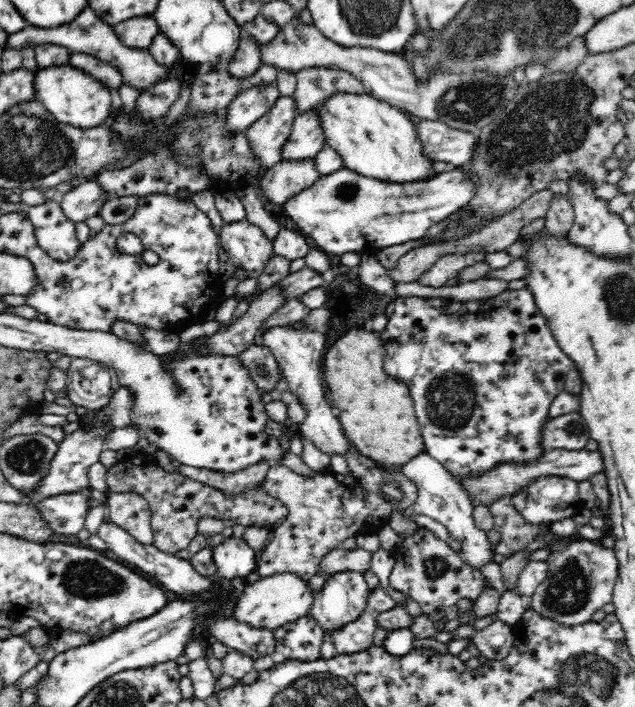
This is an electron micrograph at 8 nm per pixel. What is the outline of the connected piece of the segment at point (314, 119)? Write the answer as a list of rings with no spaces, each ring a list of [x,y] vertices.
[[[316,109],[296,115],[294,122],[292,122],[290,135],[280,152],[282,159],[314,159],[318,152],[327,146],[324,127],[320,127],[320,119],[316,115]]]

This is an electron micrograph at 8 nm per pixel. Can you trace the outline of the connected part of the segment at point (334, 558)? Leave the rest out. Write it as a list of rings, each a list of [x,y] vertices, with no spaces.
[[[341,546],[330,550],[324,560],[320,562],[318,572],[323,571],[328,574],[338,572],[359,572],[364,574],[371,570],[372,552],[356,547],[353,550],[344,549]]]

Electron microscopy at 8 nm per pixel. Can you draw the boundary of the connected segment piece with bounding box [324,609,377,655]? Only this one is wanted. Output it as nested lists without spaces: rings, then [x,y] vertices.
[[[367,609],[360,612],[358,619],[343,625],[338,631],[324,631],[325,636],[334,643],[338,655],[354,654],[374,645],[374,631],[377,628],[374,615],[373,611]]]

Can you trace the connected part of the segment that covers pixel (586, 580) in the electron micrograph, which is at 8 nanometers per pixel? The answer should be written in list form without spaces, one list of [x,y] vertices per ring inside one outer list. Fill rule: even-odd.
[[[574,538],[562,549],[554,550],[547,559],[548,576],[537,586],[534,594],[527,599],[534,611],[565,626],[585,624],[592,620],[592,614],[611,602],[618,578],[618,559],[614,549],[604,547],[600,542]]]

